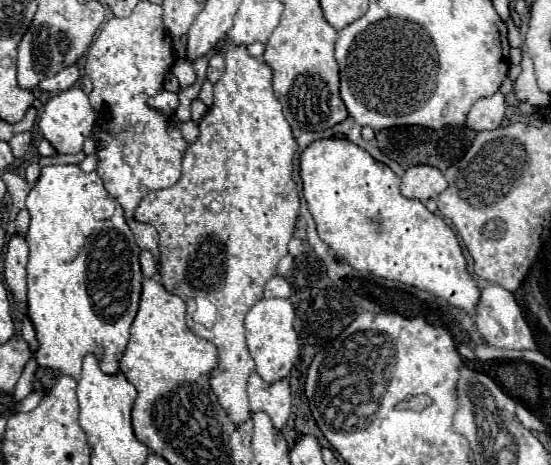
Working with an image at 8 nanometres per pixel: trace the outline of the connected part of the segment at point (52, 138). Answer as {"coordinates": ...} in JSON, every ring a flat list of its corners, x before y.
{"coordinates":[[70,88,70,90,64,90,64,92,52,96,46,102,46,106,40,114,38,126,40,126,42,136,54,146,54,150,58,154,76,154,82,150,84,140,92,134,94,122,96,122,96,114,88,102,88,96,80,88]]}

